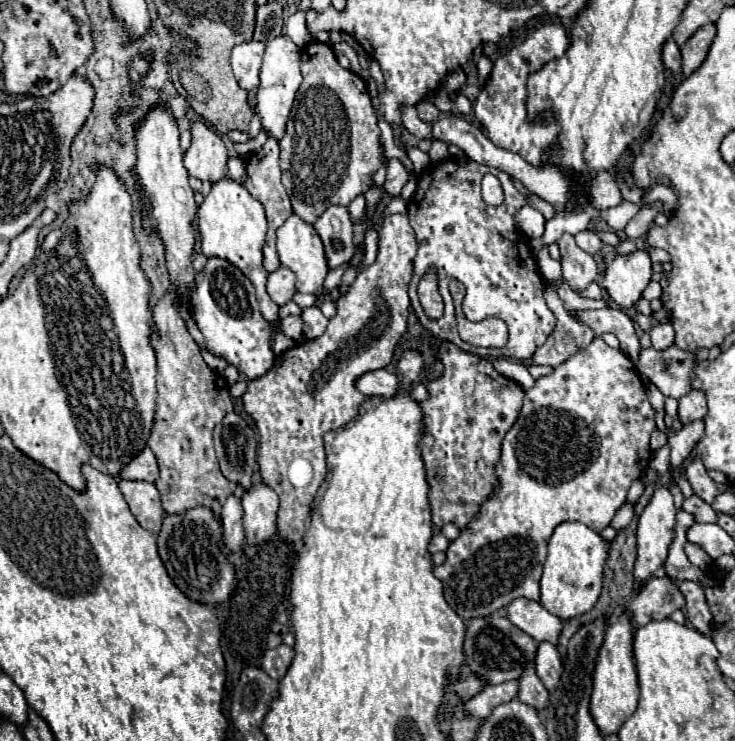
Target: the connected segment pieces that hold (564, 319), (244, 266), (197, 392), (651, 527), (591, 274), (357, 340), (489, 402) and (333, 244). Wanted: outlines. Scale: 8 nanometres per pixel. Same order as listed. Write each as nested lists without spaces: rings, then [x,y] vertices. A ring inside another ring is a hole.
[[[546,284],[544,298],[558,322],[556,322],[554,332],[544,342],[544,346],[540,346],[534,352],[532,364],[558,366],[558,364],[566,362],[570,356],[574,356],[576,352],[580,352],[582,348],[586,348],[594,340],[594,332],[590,328],[586,328],[586,324],[580,324],[574,318],[570,318],[568,310],[564,310],[562,300],[548,284]]]
[[[222,178],[212,184],[210,194],[198,208],[198,232],[202,240],[204,256],[226,258],[234,266],[238,266],[256,286],[256,298],[260,302],[262,316],[272,322],[278,318],[278,304],[274,304],[266,292],[266,276],[268,272],[262,266],[262,246],[266,236],[266,216],[264,206],[248,192],[242,182],[232,178]]]
[[[168,290],[152,306],[154,332],[150,336],[150,346],[154,348],[158,364],[158,398],[148,446],[160,468],[156,488],[162,496],[166,514],[184,514],[186,510],[202,504],[212,508],[218,518],[224,500],[234,492],[236,484],[226,480],[218,468],[212,430],[232,410],[232,398],[230,394],[220,394],[220,390],[228,390],[228,382],[202,360],[200,348],[188,334],[176,300],[176,292]]]
[[[660,486],[654,490],[648,506],[638,518],[638,558],[636,558],[636,568],[634,576],[642,580],[642,584],[654,576],[662,566],[668,556],[668,546],[672,544],[674,538],[674,524],[676,524],[676,506],[672,502],[672,494],[666,486]]]
[[[562,234],[562,238],[556,244],[562,256],[562,278],[570,284],[572,290],[584,290],[598,276],[594,258],[576,246],[572,234]]]
[[[406,214],[388,216],[380,228],[376,262],[366,270],[362,270],[350,284],[348,292],[336,302],[336,314],[334,318],[330,318],[326,332],[316,340],[294,344],[290,350],[278,356],[270,372],[252,380],[246,394],[242,396],[244,408],[254,418],[260,432],[260,452],[258,452],[260,476],[280,496],[278,532],[290,542],[300,542],[306,536],[306,528],[310,526],[312,500],[326,476],[324,444],[322,444],[324,432],[338,430],[344,424],[348,424],[354,416],[358,416],[358,408],[368,400],[362,392],[356,390],[358,376],[364,376],[366,372],[378,368],[386,368],[392,362],[396,344],[408,330],[408,308],[410,308],[408,284],[414,274],[414,256],[416,256],[416,238],[408,222],[408,216]],[[298,458],[312,464],[312,480],[306,486],[294,486],[288,478],[288,468]]]
[[[450,342],[440,346],[440,360],[444,374],[426,384],[428,398],[420,402],[424,414],[420,450],[430,486],[428,500],[434,526],[442,528],[446,522],[454,522],[464,528],[496,486],[494,464],[504,434],[518,418],[524,390],[496,372],[486,358],[468,354]]]
[[[340,204],[330,206],[314,222],[314,228],[324,242],[330,268],[336,268],[354,256],[352,220],[350,220],[350,212],[346,206],[340,206]]]

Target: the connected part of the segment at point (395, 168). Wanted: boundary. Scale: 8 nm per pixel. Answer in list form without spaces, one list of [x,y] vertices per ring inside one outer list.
[[[390,160],[388,162],[388,174],[386,174],[386,182],[384,182],[384,190],[390,196],[398,196],[402,186],[408,182],[410,174],[406,172],[404,164],[400,160]]]

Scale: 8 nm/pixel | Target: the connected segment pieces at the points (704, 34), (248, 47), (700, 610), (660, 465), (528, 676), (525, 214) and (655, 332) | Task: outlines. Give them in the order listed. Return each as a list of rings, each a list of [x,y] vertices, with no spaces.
[[[706,24],[698,28],[698,32],[694,32],[694,36],[690,36],[690,40],[684,46],[680,46],[684,76],[690,76],[704,62],[714,36],[716,36],[716,26]]]
[[[244,42],[232,50],[232,70],[236,82],[248,90],[254,92],[258,88],[258,72],[264,56],[264,42]]]
[[[682,582],[680,588],[682,588],[684,600],[686,600],[686,620],[692,624],[694,630],[710,636],[712,614],[708,610],[706,600],[704,600],[702,586],[698,582]]]
[[[668,446],[656,450],[656,452],[652,454],[652,458],[650,458],[650,468],[654,468],[660,476],[664,476],[664,474],[668,472],[668,468],[670,468],[668,458],[670,458],[670,450],[668,450]]]
[[[530,662],[522,676],[518,678],[518,684],[520,684],[520,690],[518,690],[518,700],[534,706],[536,710],[542,710],[546,708],[548,704],[548,690],[546,686],[538,680],[538,674],[534,672],[534,662]]]
[[[524,206],[524,208],[516,214],[516,222],[518,222],[518,226],[520,226],[530,238],[542,238],[546,220],[544,220],[544,216],[542,216],[538,210],[534,210],[532,206]]]
[[[670,322],[664,324],[654,324],[650,328],[650,338],[652,338],[652,348],[654,350],[666,350],[668,346],[674,344],[674,328]]]

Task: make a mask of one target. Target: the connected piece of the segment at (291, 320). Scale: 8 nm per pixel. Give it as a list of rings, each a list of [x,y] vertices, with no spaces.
[[[286,316],[282,318],[282,330],[288,338],[300,340],[302,338],[302,318],[300,316]]]

